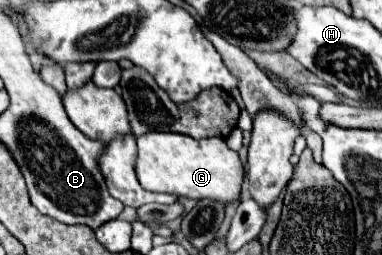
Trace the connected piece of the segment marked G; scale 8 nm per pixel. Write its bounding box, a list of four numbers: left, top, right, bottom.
[136,132,246,206]

